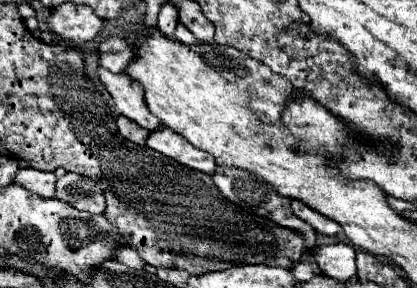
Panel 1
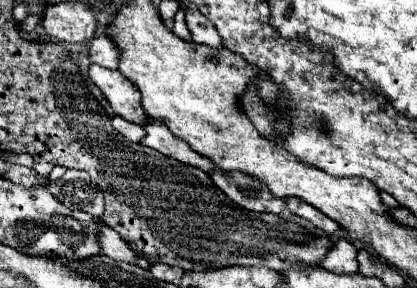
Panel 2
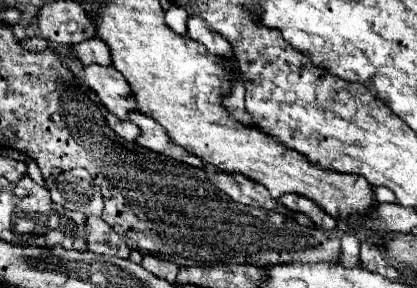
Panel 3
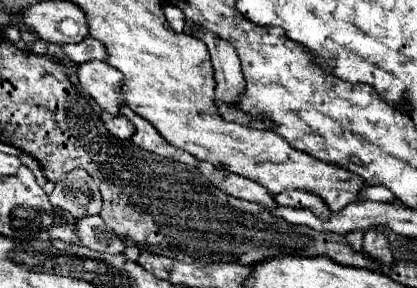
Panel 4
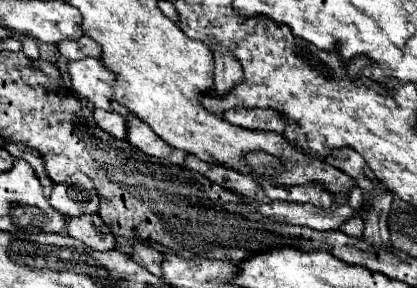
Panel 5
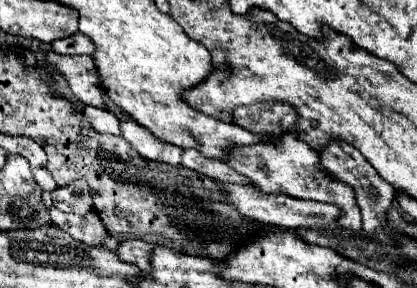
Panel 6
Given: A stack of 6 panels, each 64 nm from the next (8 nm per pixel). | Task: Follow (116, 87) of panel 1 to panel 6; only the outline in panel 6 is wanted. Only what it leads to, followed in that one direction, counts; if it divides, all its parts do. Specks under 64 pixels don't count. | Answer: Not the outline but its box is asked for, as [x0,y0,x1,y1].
[46,52,104,108]

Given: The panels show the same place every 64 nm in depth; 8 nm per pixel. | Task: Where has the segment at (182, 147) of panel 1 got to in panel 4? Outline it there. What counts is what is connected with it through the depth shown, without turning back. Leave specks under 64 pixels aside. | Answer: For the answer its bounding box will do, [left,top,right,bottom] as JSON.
[124,108,196,164]

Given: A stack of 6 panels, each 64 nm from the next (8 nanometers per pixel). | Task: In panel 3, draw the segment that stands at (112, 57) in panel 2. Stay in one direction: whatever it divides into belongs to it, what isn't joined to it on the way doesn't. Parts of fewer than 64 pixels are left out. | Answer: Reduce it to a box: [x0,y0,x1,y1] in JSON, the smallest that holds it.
[72,36,112,66]

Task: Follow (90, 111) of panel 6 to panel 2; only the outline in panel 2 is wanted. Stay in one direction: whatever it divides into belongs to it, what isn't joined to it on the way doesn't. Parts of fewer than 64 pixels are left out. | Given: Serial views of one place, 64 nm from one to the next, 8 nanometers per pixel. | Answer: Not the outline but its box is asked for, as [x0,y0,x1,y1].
[112,116,144,142]

